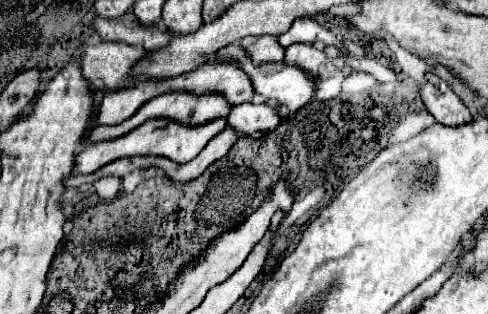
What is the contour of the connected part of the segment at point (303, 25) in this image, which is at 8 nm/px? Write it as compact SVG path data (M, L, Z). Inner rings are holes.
M298 18L292 24L292 30L288 30L288 34L280 34L278 36L278 42L284 48L290 46L290 44L296 44L296 42L312 44L312 30L326 30L326 28L320 26L314 18Z

